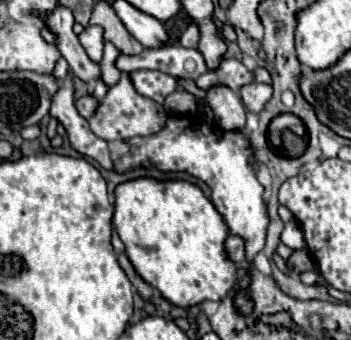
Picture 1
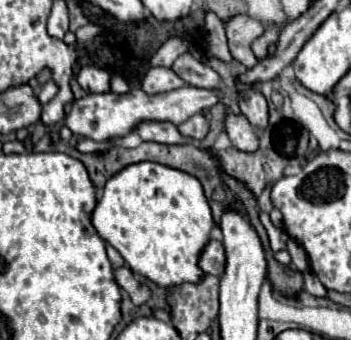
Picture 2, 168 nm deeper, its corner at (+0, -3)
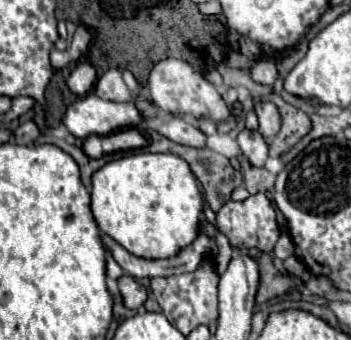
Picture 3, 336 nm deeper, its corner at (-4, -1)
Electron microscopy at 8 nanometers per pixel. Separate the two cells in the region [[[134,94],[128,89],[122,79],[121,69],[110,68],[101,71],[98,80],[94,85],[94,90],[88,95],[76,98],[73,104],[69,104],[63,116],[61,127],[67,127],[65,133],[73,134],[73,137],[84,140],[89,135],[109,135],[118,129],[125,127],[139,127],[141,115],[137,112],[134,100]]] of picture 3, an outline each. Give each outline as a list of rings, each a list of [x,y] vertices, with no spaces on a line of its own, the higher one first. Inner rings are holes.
[[[118,68],[101,71],[93,91],[101,100],[114,103],[127,103],[134,97],[122,79],[121,69]]]
[[[92,91],[69,104],[61,127],[67,127],[65,133],[84,140],[89,135],[104,136],[125,127],[139,127],[140,123],[141,115],[134,100],[127,103],[104,101]]]

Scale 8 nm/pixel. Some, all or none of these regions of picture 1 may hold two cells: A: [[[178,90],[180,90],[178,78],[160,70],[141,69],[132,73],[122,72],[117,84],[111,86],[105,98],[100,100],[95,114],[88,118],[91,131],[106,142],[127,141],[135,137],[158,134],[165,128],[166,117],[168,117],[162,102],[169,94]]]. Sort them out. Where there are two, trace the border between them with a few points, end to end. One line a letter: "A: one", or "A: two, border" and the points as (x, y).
A: two, border (131, 73), (129, 78), (133, 87), (142, 95), (161, 104)

